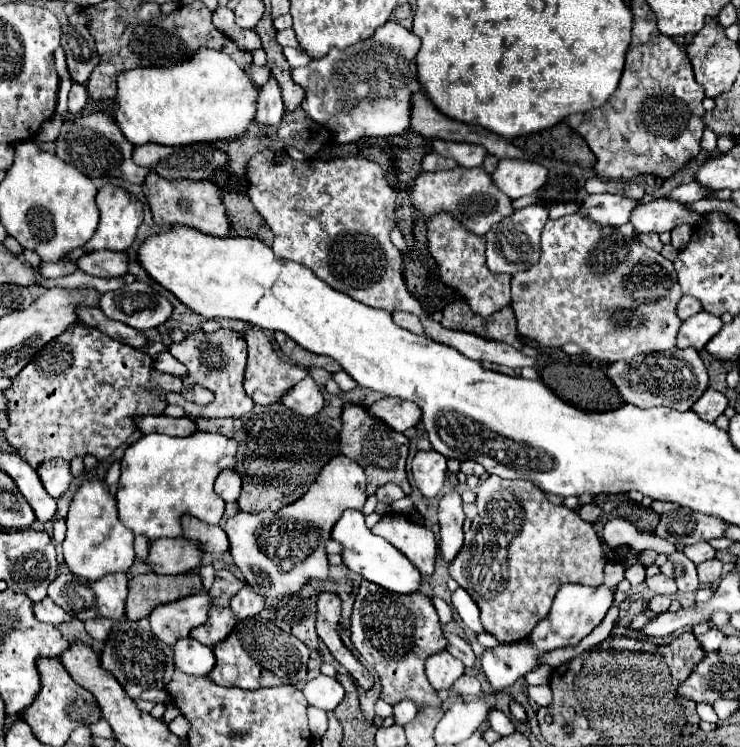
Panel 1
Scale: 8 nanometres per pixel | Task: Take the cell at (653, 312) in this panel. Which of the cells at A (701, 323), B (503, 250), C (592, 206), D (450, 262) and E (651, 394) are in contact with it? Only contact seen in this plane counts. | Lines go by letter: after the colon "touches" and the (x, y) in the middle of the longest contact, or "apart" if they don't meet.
A: touches (678, 332)
B: touches (539, 251)
C: touches (600, 223)
D: touches (509, 291)
E: touches (641, 354)

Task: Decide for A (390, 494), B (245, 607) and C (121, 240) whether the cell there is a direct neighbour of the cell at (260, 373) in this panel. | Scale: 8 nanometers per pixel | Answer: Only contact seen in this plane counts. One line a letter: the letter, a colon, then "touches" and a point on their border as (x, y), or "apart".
A: apart
B: apart
C: apart

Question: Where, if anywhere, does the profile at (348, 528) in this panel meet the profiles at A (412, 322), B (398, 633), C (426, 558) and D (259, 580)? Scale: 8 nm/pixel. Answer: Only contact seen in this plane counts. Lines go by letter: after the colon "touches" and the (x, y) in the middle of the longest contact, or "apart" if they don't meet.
A: apart
B: touches (387, 588)
C: touches (398, 550)
D: touches (339, 518)

